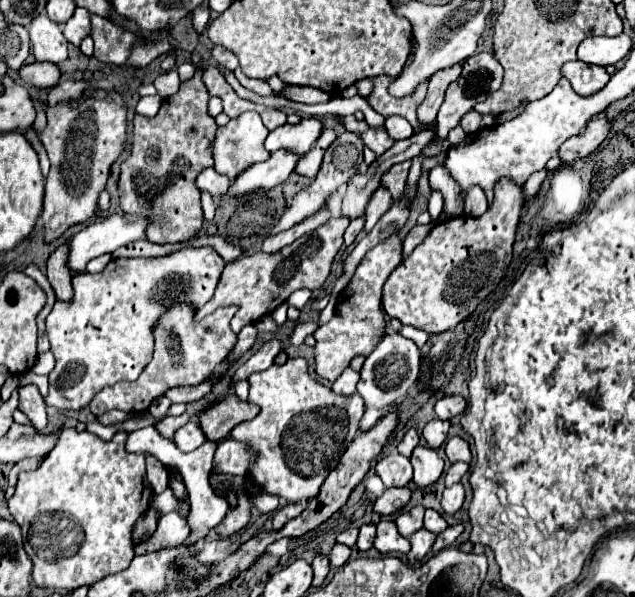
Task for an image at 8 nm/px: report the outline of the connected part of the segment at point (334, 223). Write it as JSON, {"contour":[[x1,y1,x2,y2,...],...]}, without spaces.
{"contour":[[330,218,326,224,318,226,314,232,308,232,294,240,290,246,282,248,282,252,266,254,242,254,238,262,226,262,222,270,222,278,218,282,216,294,196,312,196,320,206,318,206,314,212,314,218,308,226,306,238,306,238,312,232,318,232,330,238,334,244,326,256,324,262,316,272,314,282,302,288,300,288,296,298,290,298,288,308,288,308,290,318,290,328,274,334,256,338,254,340,246,344,244,344,232,348,228,346,218]]}

